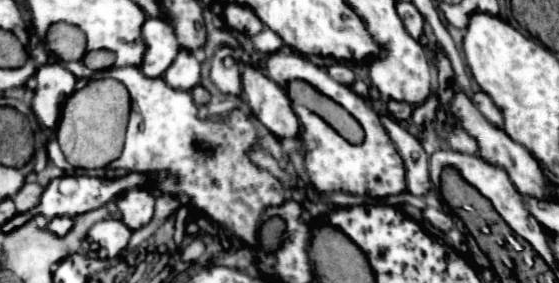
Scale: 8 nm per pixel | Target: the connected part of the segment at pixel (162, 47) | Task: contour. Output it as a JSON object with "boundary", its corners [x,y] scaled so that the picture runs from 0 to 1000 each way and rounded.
{"boundary":[[[267,60],[256,81],[252,131],[259,152],[259,194],[249,244],[263,272],[288,272],[324,173],[317,131],[309,102],[302,102],[302,81],[284,60]]]}

